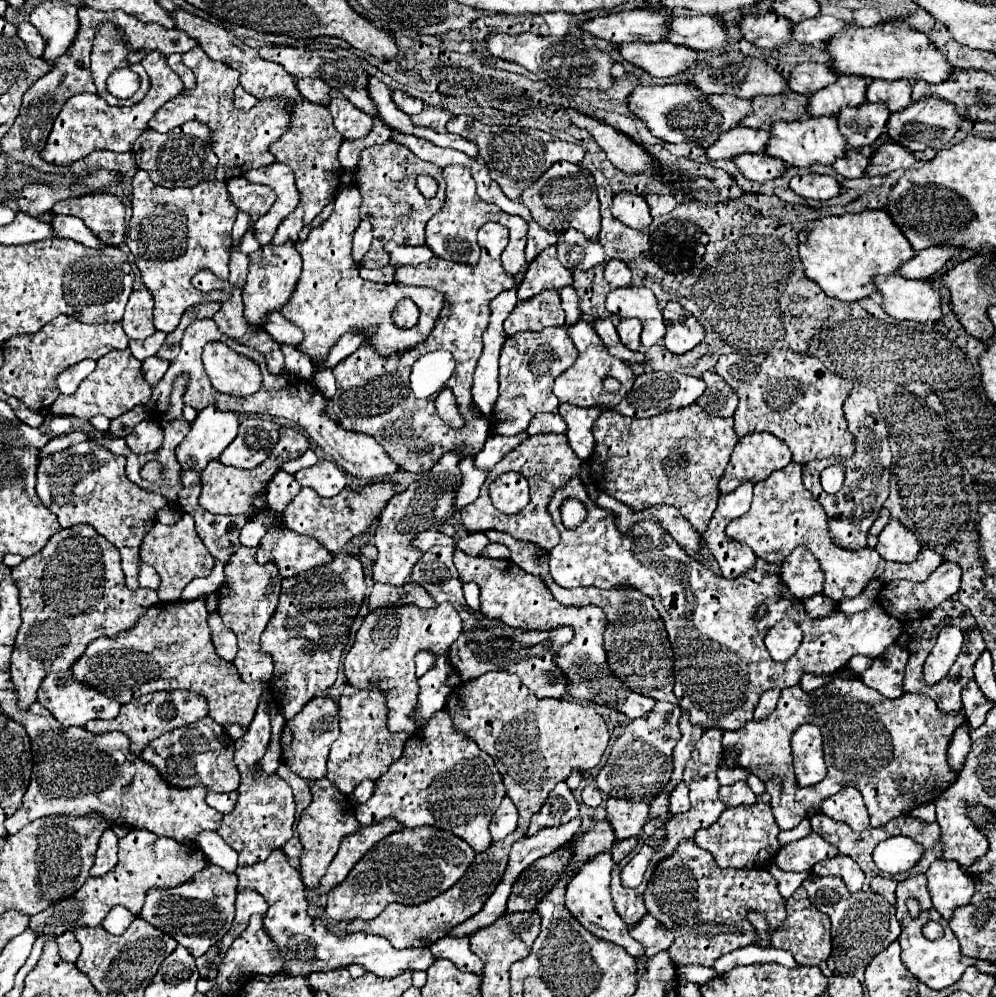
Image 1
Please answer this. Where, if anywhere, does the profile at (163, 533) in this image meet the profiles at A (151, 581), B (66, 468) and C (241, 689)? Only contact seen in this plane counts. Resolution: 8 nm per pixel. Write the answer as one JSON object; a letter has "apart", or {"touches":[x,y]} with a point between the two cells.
{"A":{"touches":[153,569]},"B":{"touches":[143,538]},"C":{"touches":[168,601]}}

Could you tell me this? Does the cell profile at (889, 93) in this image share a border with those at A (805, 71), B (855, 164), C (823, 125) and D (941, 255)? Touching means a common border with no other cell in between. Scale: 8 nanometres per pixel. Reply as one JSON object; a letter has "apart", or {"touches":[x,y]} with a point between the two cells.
{"A":"apart","B":"apart","C":"apart","D":"apart"}

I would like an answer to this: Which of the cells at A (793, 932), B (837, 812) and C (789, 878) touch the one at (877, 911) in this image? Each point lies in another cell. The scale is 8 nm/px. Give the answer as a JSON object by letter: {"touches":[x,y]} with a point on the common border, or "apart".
{"A":{"touches":[830,926]},"B":"apart","C":{"touches":[804,879]}}

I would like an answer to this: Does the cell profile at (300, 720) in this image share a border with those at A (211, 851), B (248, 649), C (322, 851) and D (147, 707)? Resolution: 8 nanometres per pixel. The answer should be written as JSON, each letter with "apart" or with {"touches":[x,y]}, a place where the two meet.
{"A":"apart","B":"apart","C":{"touches":[317,779]},"D":"apart"}

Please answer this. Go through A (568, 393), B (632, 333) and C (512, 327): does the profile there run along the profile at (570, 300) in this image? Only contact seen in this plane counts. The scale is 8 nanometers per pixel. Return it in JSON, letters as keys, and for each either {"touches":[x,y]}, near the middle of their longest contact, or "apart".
{"A":{"touches":[574,325]},"B":"apart","C":{"touches":[561,307]}}

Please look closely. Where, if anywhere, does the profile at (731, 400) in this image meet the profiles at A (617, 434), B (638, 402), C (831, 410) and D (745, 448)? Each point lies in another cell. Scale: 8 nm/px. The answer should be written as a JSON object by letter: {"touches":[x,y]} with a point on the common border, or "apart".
{"A":{"touches":[710,413]},"B":{"touches":[703,390]},"C":{"touches":[731,387]},"D":"apart"}

